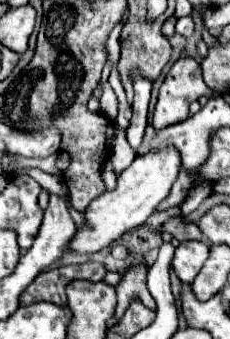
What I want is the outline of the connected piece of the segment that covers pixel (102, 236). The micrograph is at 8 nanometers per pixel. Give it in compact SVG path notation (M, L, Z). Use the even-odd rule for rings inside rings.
M162 147L162 151L152 151L146 155L138 155L128 169L122 171L118 177L118 185L114 191L104 191L100 197L96 197L88 209L84 211L86 227L78 229L70 249L78 253L96 253L108 245L112 245L118 237L122 237L126 231L144 225L146 219L152 215L152 211L170 195L170 187L178 179L180 173L180 155L174 147Z

